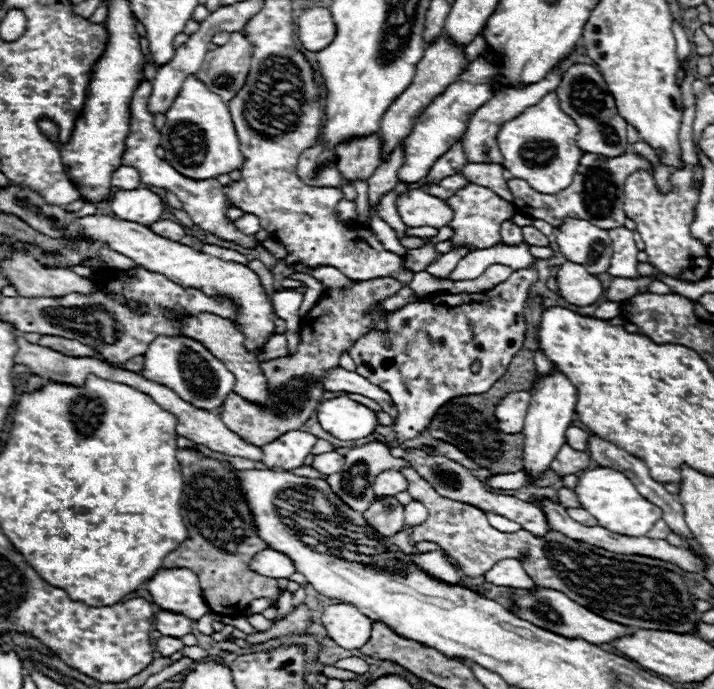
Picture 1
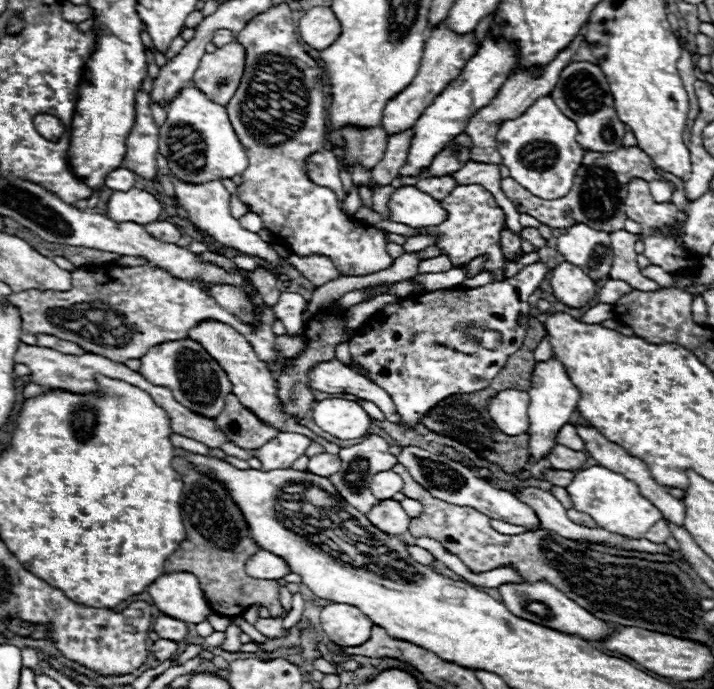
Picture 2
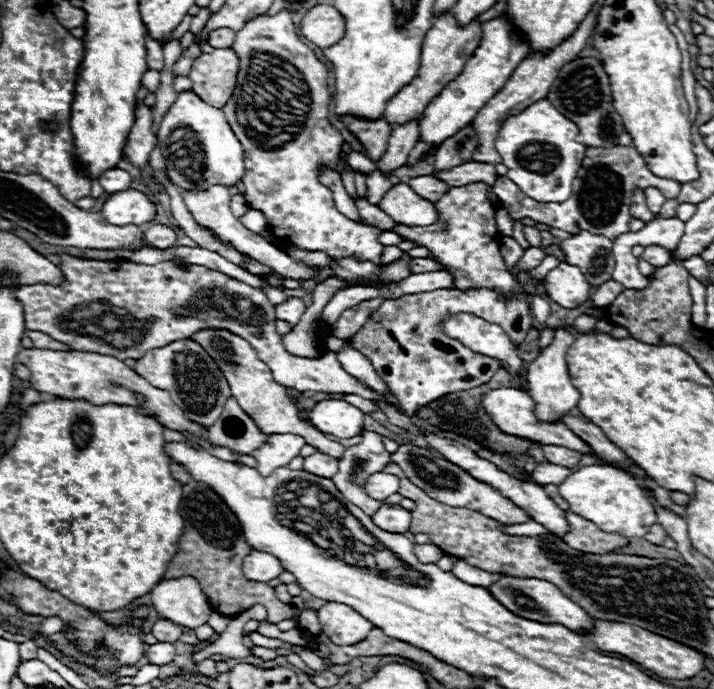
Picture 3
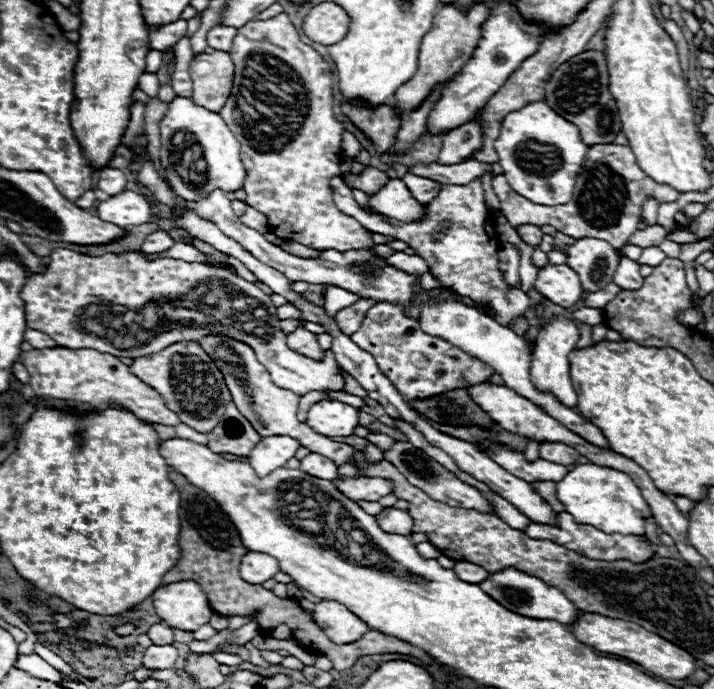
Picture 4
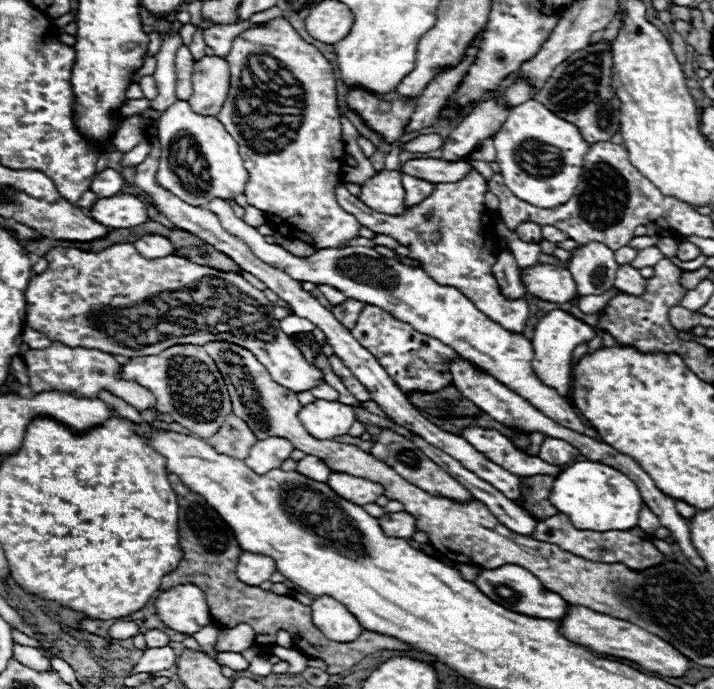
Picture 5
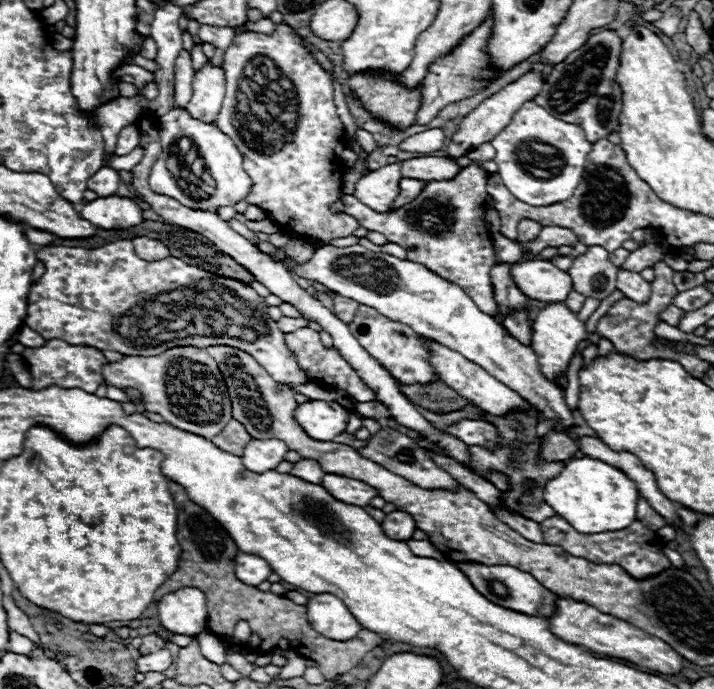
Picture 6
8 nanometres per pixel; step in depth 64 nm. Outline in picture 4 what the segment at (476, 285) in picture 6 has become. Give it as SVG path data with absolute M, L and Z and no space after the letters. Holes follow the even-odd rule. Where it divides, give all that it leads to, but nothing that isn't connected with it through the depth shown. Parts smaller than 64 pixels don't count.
M332 178L330 186L334 190L334 202L344 214L356 218L360 224L364 224L364 228L372 232L406 242L410 248L416 250L420 258L426 260L430 268L428 272L432 272L432 276L440 276L440 280L444 280L444 286L452 288L460 296L468 296L470 300L476 300L476 304L492 308L496 312L494 318L502 326L512 324L516 316L524 316L530 308L528 296L522 290L508 288L498 270L500 240L494 230L492 210L484 202L484 188L480 178L462 186L444 184L444 188L440 188L440 194L426 204L424 216L418 222L400 222L384 218L376 212L366 212L362 206L356 204L350 188L342 182L342 178Z

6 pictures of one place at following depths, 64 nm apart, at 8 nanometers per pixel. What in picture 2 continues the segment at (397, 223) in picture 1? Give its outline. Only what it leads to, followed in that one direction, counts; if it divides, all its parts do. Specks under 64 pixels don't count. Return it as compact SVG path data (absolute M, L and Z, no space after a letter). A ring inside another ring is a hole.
M370 182L370 188L372 188L372 206L374 206L374 210L380 212L382 216L390 216L388 198L394 192L394 188L392 186L376 186L372 182Z

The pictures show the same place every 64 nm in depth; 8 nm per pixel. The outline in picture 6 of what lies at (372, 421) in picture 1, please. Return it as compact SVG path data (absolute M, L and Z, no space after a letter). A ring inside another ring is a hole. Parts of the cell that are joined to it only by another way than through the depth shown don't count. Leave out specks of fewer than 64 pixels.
M310 400L296 406L294 420L304 428L308 436L312 436L312 440L328 442L344 432L348 410L338 402Z

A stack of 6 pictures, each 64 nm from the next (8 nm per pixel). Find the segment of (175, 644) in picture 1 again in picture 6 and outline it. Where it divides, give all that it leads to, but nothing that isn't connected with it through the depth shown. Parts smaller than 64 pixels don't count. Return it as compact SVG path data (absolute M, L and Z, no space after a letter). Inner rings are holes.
M164 648L160 652L154 652L154 654L148 654L148 656L140 656L138 662L136 662L136 670L138 672L164 672L168 666L172 664L172 656L170 652Z

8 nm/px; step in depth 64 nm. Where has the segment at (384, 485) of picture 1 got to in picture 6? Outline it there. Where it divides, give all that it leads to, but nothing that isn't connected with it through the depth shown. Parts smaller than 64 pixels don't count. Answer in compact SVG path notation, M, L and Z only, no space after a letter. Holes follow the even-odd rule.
M324 474L324 480L320 482L336 500L342 500L344 504L356 504L356 506L366 506L374 496L376 490L360 480L346 478L346 476L336 476L336 474Z

